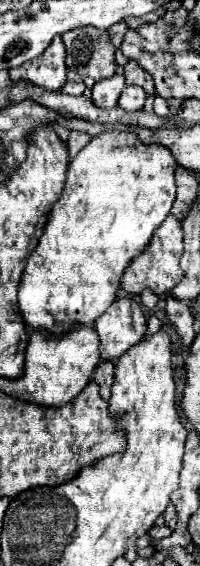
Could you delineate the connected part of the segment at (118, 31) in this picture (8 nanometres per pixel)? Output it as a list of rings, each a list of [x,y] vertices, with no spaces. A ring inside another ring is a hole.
[[[126,22],[114,24],[114,26],[110,28],[110,38],[112,38],[112,44],[114,44],[116,48],[122,44],[122,38],[124,38],[124,34],[126,34],[128,30],[130,30],[130,28],[128,28],[128,24],[126,24]]]

